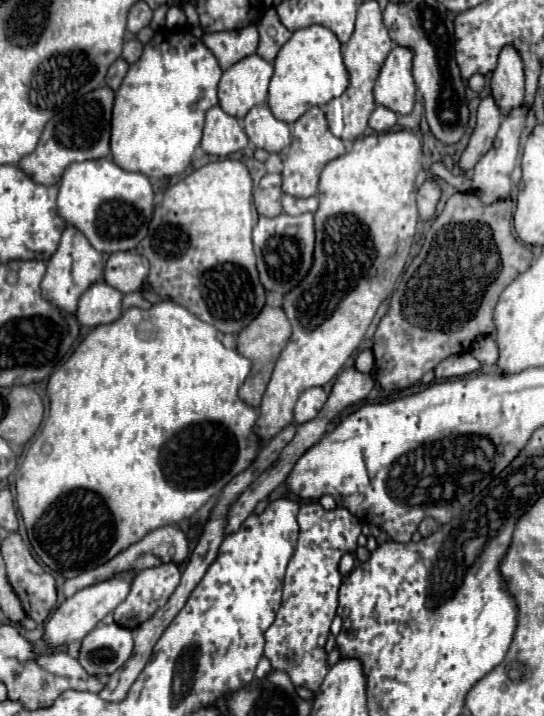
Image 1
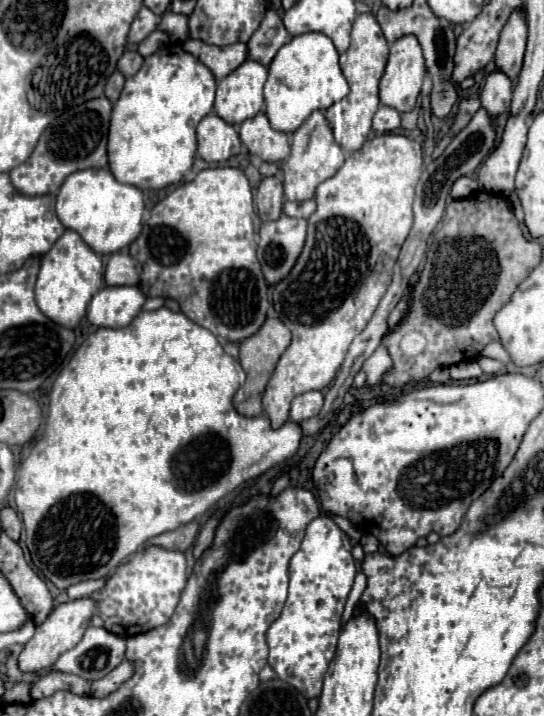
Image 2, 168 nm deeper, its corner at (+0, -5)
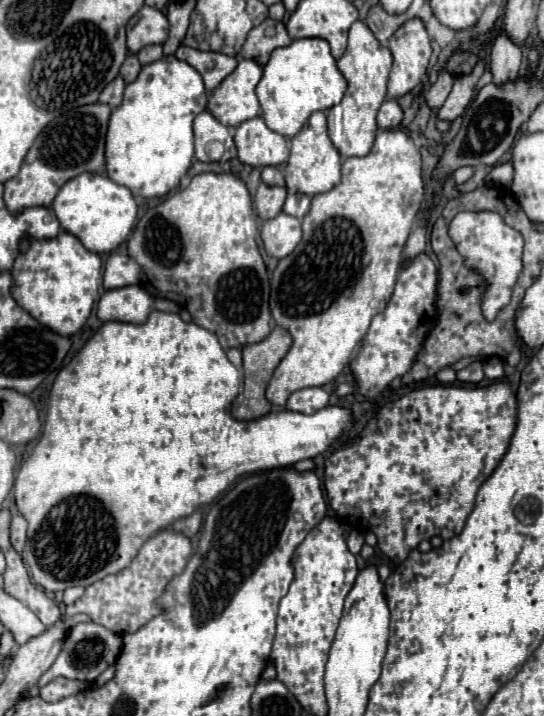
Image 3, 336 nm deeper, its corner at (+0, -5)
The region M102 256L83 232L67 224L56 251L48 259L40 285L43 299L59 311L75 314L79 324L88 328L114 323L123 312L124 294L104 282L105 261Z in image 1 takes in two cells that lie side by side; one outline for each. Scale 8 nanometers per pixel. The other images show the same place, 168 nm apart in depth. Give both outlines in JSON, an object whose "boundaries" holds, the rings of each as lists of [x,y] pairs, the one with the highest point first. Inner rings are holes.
{"boundaries":[[[[70,224],[64,228],[60,243],[46,264],[46,274],[41,281],[41,294],[53,307],[68,314],[76,314],[80,297],[94,283],[104,281],[103,255],[92,247],[83,232]]],[[[96,282],[80,297],[75,318],[88,328],[114,323],[123,312],[122,297],[124,294],[115,287]]]]}

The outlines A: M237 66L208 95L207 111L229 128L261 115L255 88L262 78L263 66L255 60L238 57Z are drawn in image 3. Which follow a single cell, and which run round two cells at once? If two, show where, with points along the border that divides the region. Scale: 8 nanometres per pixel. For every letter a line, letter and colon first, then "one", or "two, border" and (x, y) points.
A: one

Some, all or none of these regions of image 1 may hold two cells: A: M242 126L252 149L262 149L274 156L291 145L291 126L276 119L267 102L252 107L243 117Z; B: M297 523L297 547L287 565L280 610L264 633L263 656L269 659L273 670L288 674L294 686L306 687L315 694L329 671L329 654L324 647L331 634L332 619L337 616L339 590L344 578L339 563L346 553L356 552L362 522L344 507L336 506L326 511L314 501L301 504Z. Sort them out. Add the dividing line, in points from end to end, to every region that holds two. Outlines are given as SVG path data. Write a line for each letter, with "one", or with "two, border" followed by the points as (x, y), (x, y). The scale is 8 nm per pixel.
A: one
B: one

